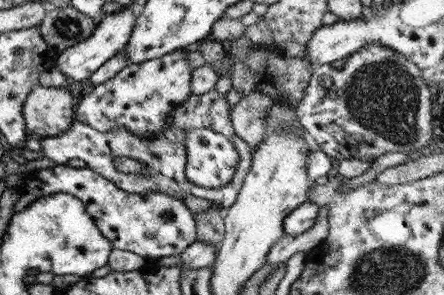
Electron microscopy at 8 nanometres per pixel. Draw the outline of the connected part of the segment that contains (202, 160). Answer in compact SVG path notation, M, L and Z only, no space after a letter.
M194 128L186 129L182 142L187 153L183 170L187 181L205 189L219 189L229 183L239 157L233 144L226 137L210 129Z

